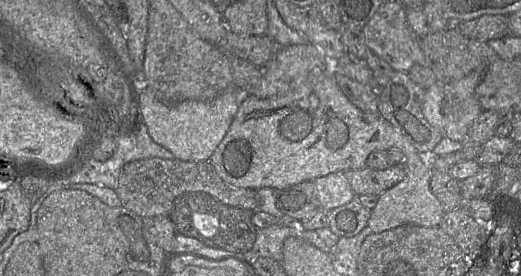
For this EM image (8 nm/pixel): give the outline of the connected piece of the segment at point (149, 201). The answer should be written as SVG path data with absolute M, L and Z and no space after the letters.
M157 157L131 161L122 167L115 191L122 206L140 217L169 216L174 200L188 192L204 192L236 208L257 211L260 207L257 189L229 185L218 175L210 161L182 161Z

